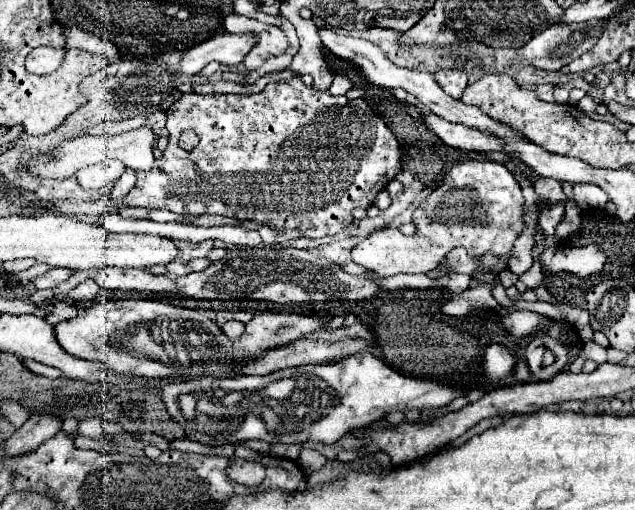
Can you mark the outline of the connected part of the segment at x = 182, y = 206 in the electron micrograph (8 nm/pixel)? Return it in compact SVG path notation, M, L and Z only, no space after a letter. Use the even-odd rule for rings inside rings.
M301 77L289 81L269 81L263 91L251 95L181 95L167 111L169 145L163 157L151 167L151 171L135 171L135 187L121 199L103 197L99 201L47 201L41 205L27 205L27 215L35 211L61 213L71 217L99 217L105 213L117 213L119 205L167 209L173 213L189 215L231 215L239 219L259 221L271 225L275 231L297 229L305 237L335 235L351 225L353 209L369 209L381 189L401 171L401 147L391 129L373 113L363 99L347 99L345 95L331 95L319 91L301 81ZM195 129L201 137L193 151L183 151L177 145L179 131Z

